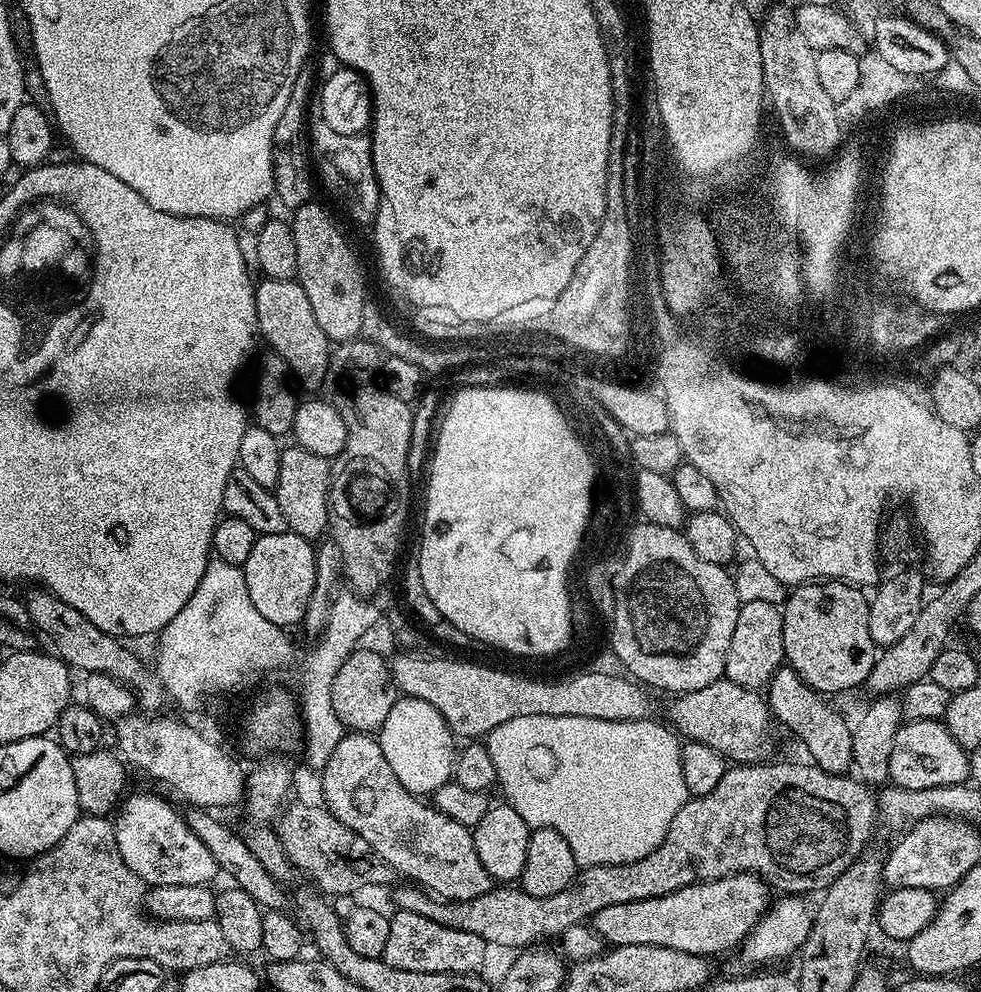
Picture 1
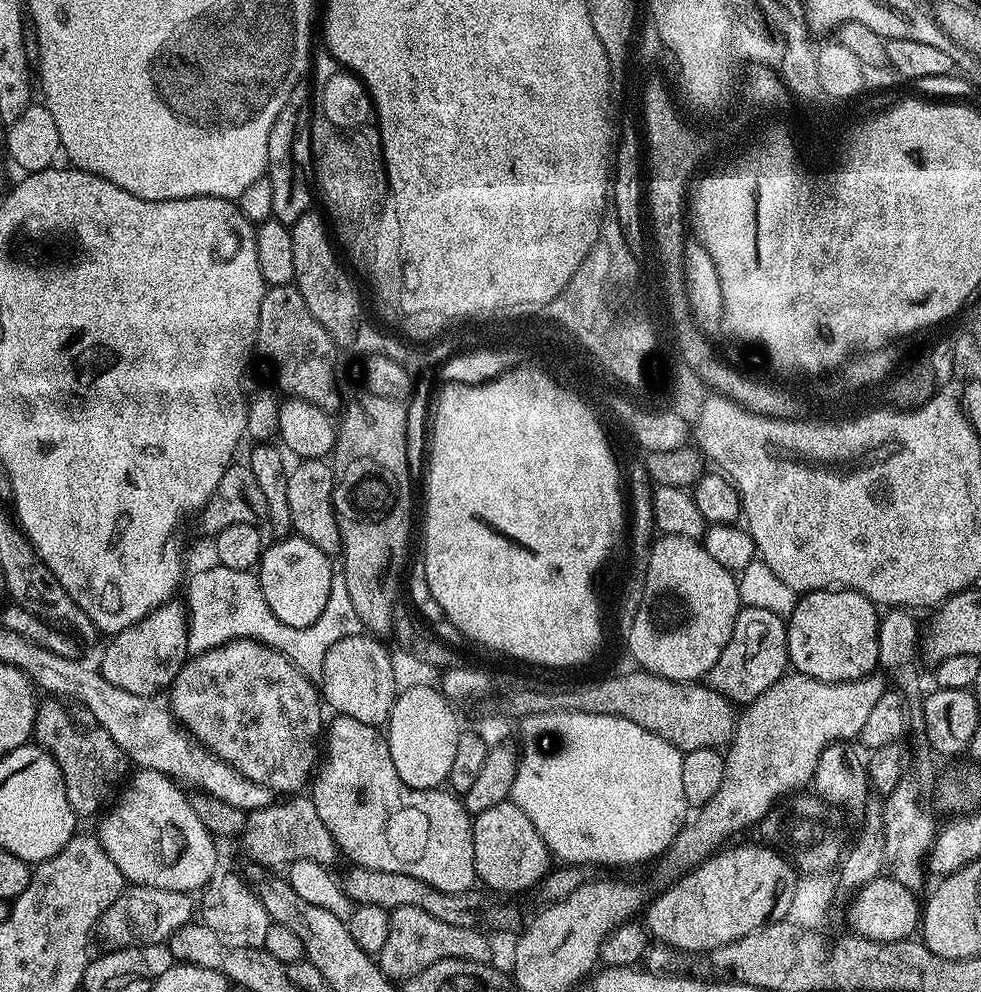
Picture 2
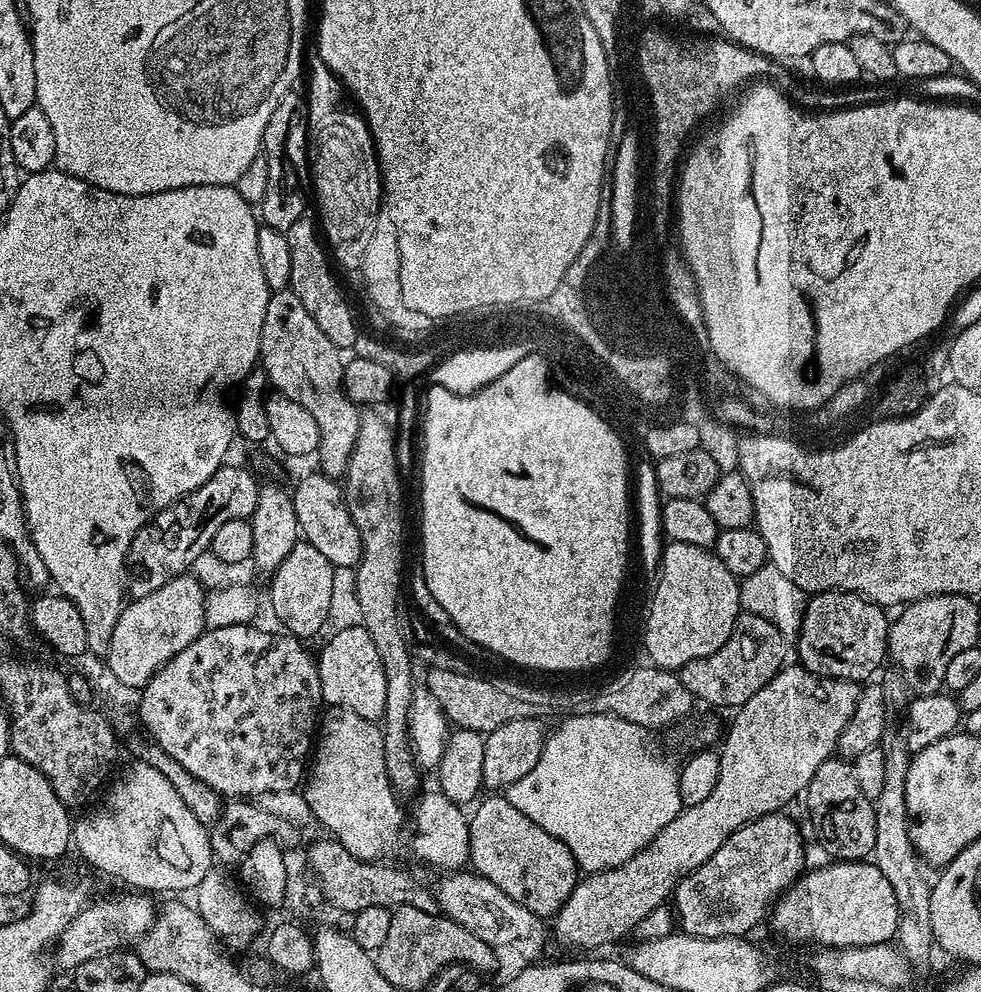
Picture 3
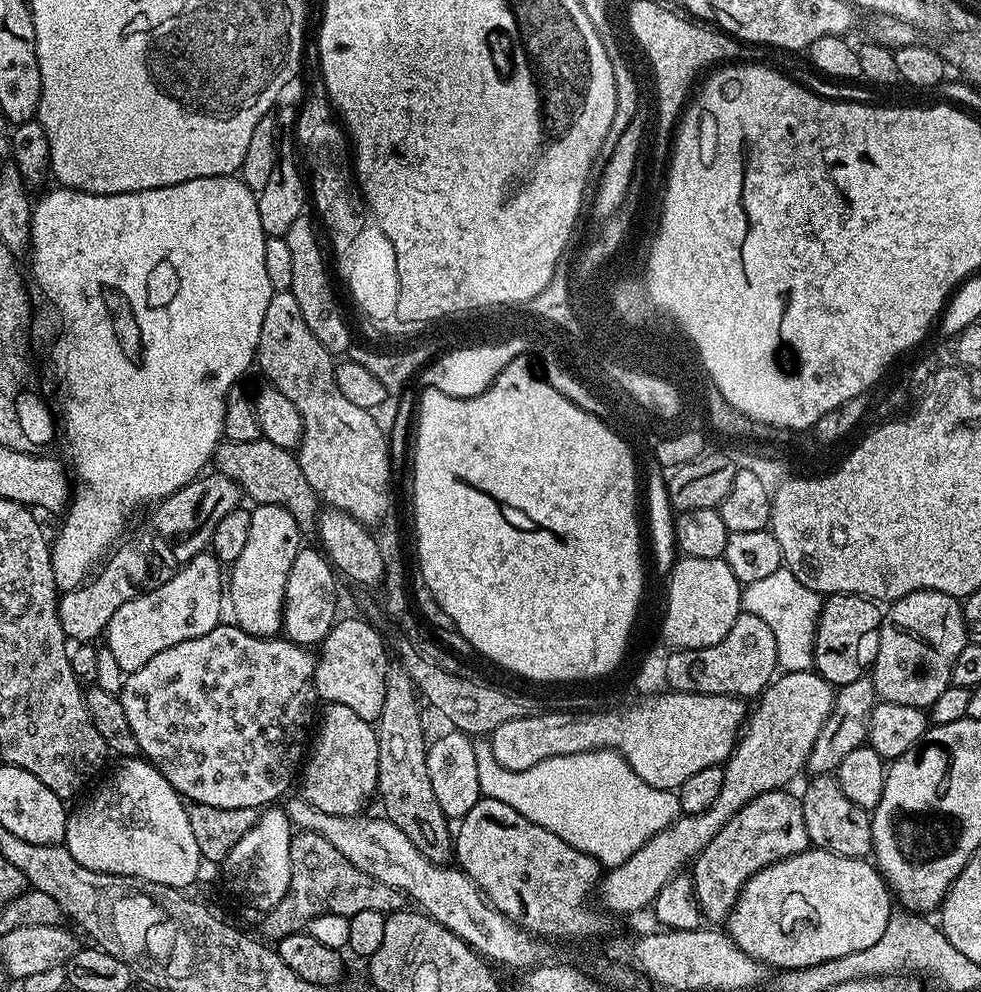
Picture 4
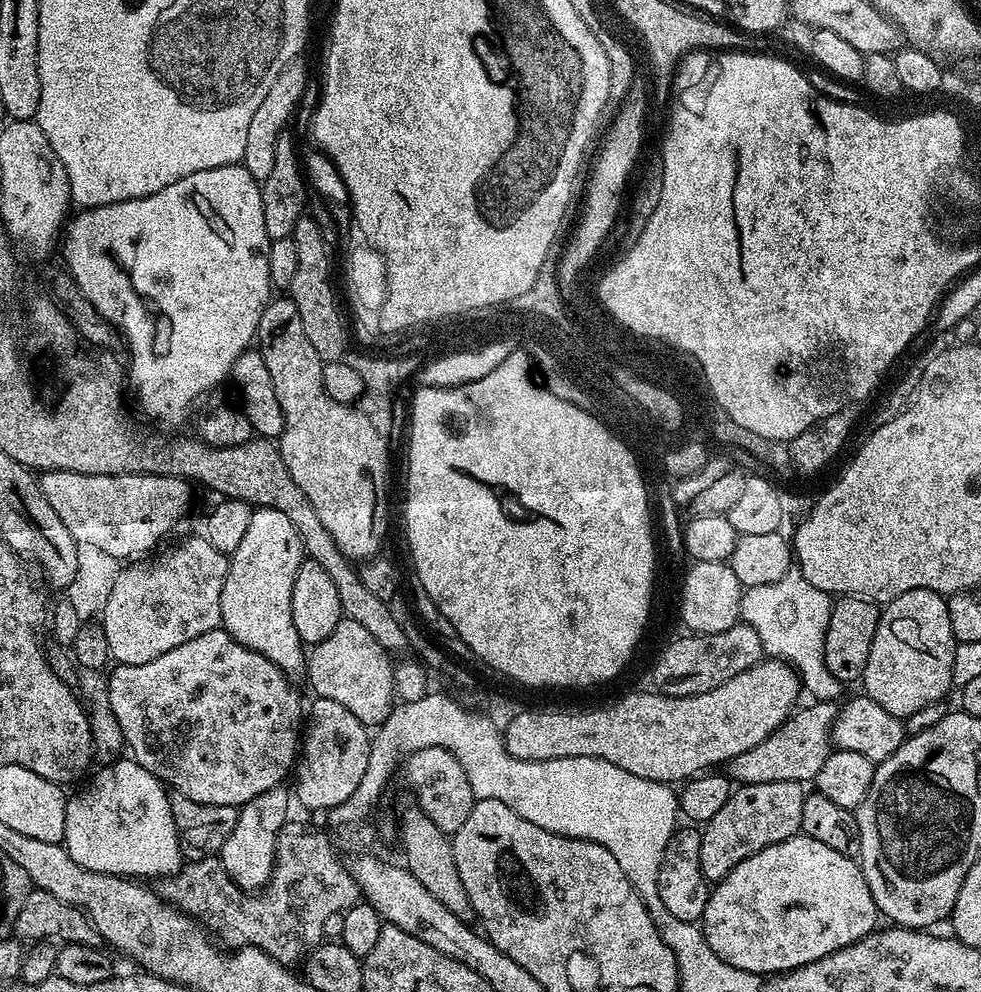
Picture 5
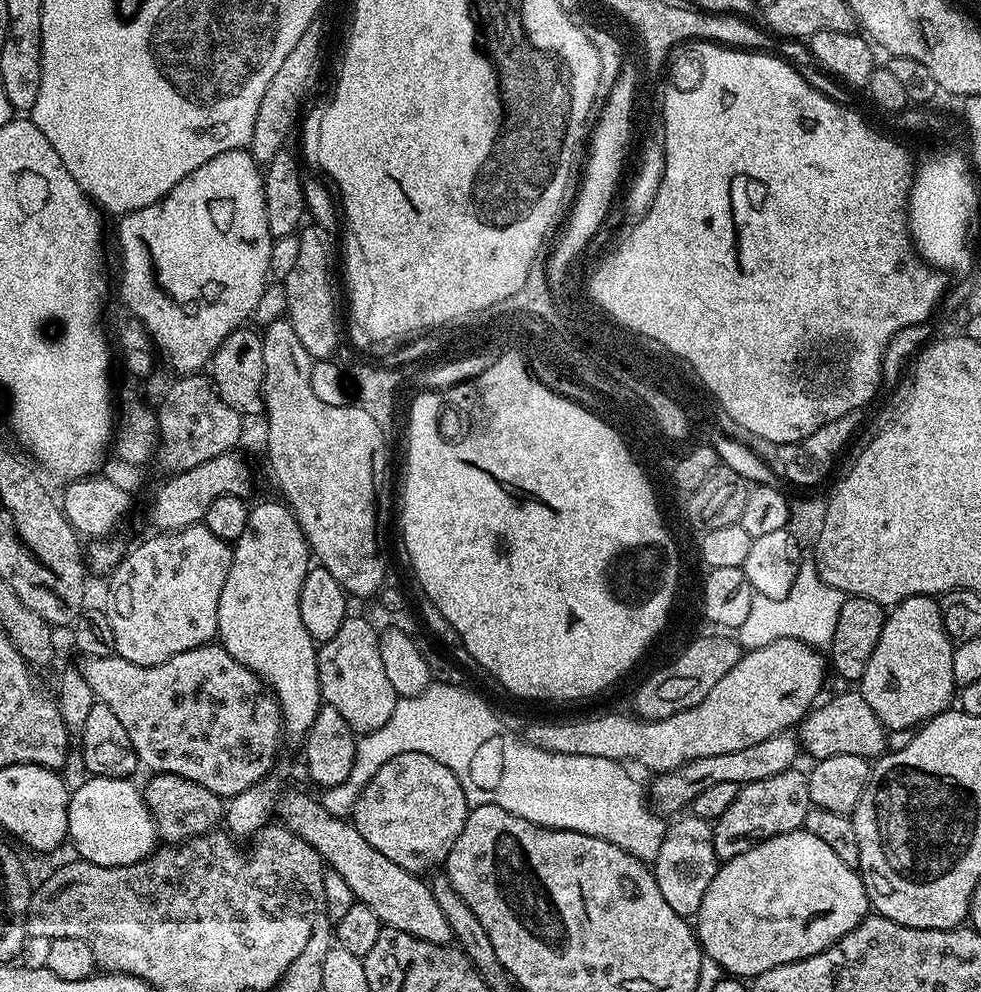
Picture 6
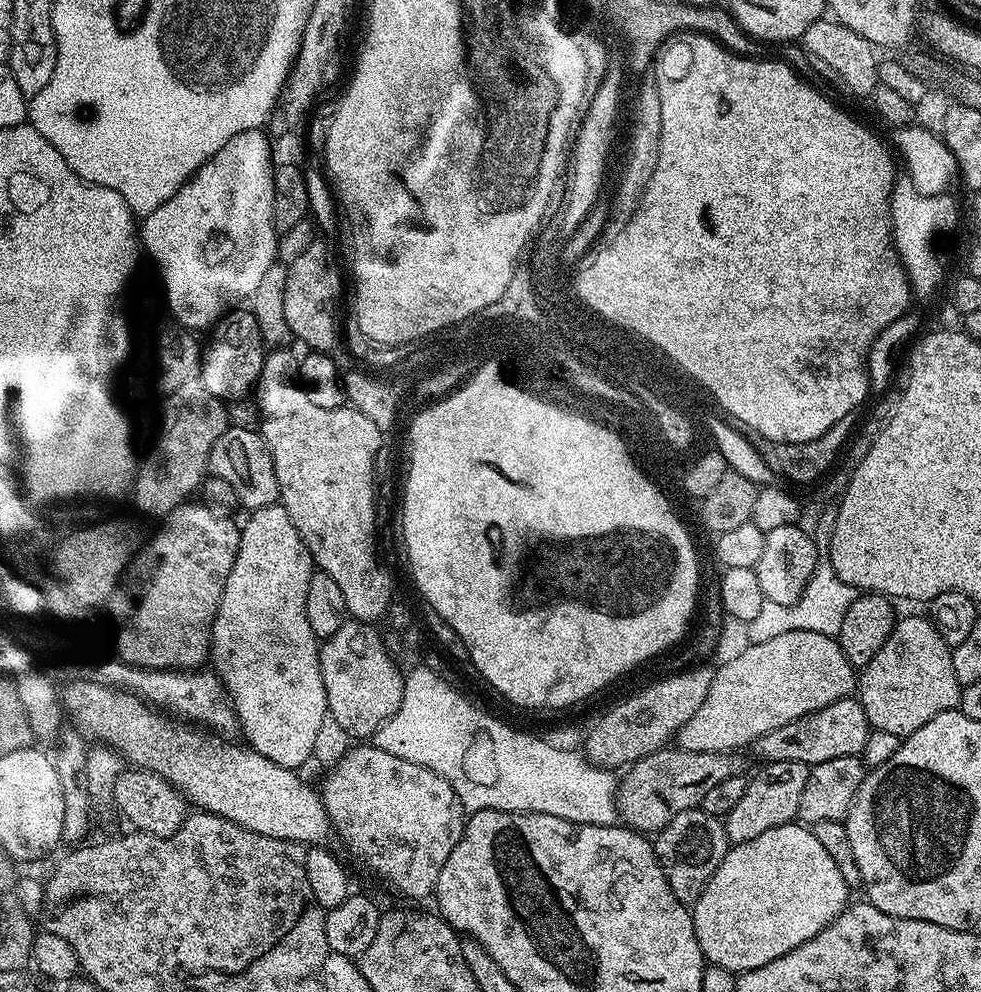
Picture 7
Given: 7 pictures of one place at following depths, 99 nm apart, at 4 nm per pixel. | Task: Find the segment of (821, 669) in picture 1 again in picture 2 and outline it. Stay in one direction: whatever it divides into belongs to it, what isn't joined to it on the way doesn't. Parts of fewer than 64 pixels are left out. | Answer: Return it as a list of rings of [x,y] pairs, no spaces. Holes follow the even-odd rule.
[[[817,590],[803,593],[791,608],[792,617],[786,620],[788,659],[795,671],[826,683],[845,683],[877,671],[881,617],[871,600],[851,590]]]

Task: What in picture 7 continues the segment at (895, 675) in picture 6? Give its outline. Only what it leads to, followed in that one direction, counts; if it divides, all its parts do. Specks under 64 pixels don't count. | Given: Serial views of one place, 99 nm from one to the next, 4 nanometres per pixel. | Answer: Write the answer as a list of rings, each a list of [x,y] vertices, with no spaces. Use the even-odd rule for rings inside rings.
[[[901,615],[892,628],[890,638],[882,642],[882,650],[878,650],[874,658],[870,658],[870,662],[858,676],[858,699],[866,710],[869,725],[878,730],[887,730],[889,734],[898,734],[901,738],[914,734],[914,730],[926,726],[930,718],[959,709],[961,691],[962,685],[958,678],[954,678],[952,649],[948,647],[942,634],[938,634],[927,615]]]

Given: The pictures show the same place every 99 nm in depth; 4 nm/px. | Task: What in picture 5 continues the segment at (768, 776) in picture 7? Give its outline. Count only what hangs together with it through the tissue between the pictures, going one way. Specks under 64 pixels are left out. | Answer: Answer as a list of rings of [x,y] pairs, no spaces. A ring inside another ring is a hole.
[[[766,782],[739,785],[714,818],[708,820],[700,837],[699,861],[706,880],[719,882],[738,864],[766,846],[785,841],[800,832],[803,803],[807,796],[803,784]]]

